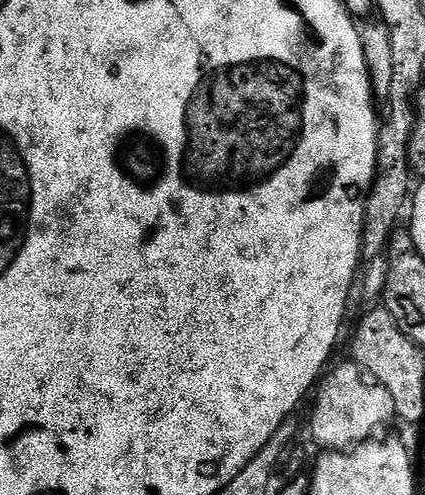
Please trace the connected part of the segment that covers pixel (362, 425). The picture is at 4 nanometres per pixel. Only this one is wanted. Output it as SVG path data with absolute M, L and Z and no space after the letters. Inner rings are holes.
M335 364L321 378L316 391L318 399L314 403L314 414L310 417L310 433L315 443L323 445L321 448L326 451L353 449L364 441L377 438L381 434L378 432L396 417L396 403L392 403L391 393L371 380L361 365L349 364Z

